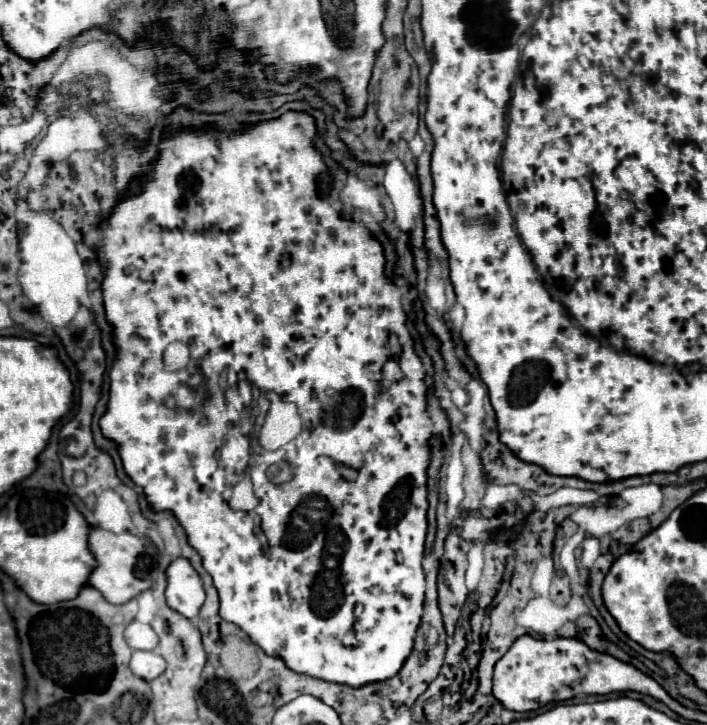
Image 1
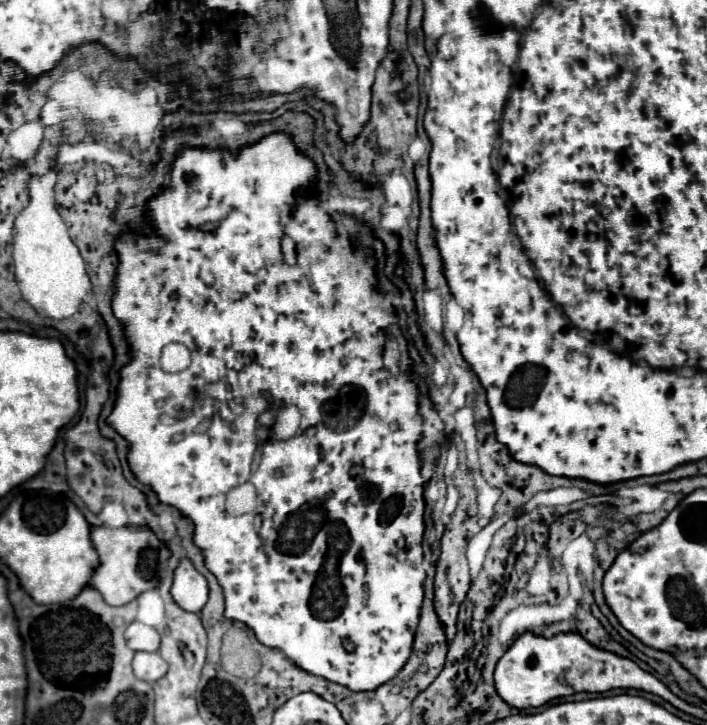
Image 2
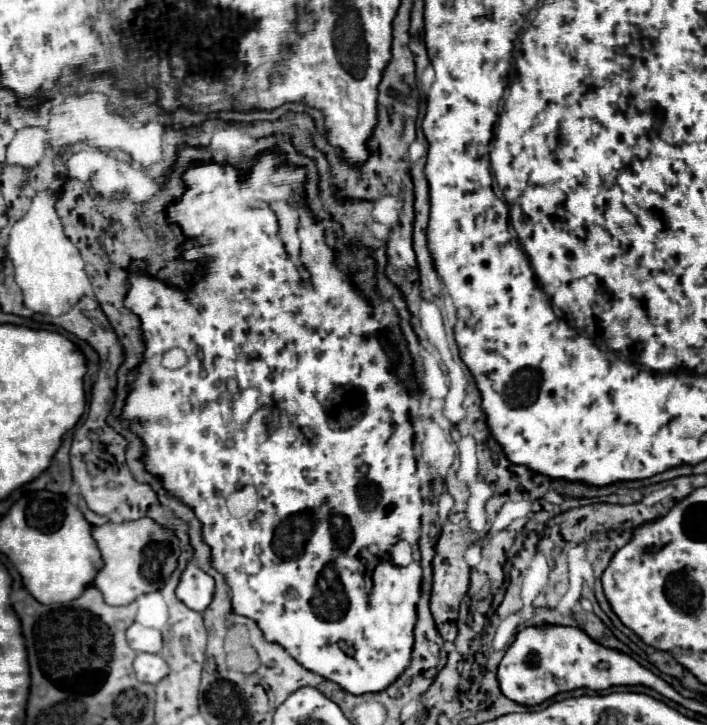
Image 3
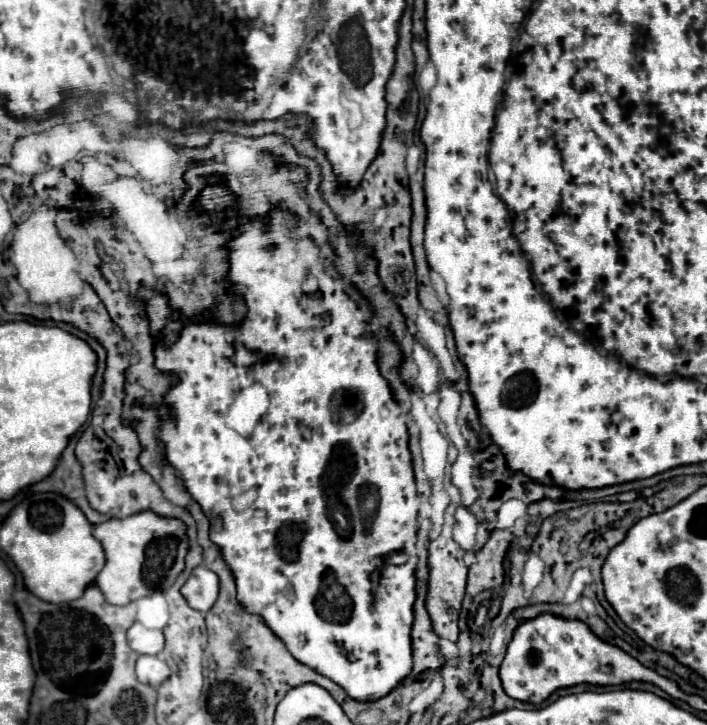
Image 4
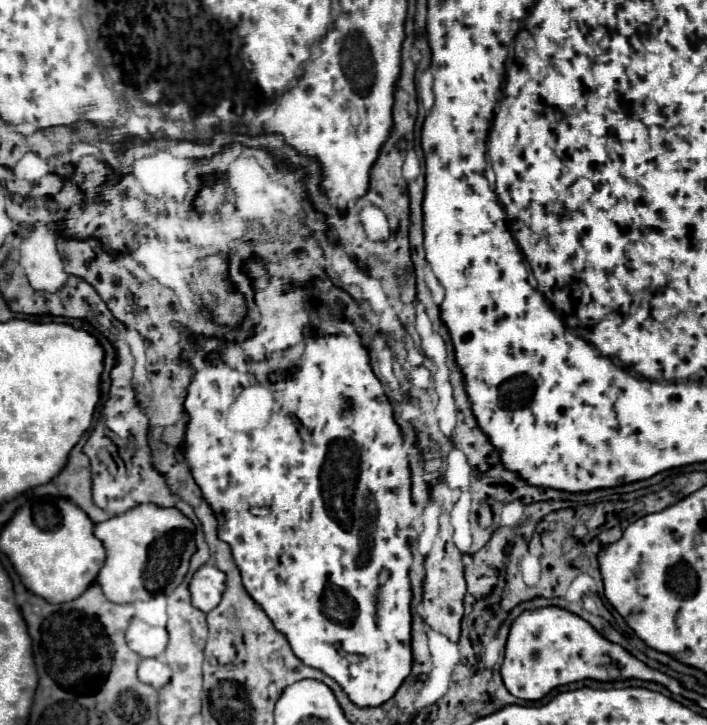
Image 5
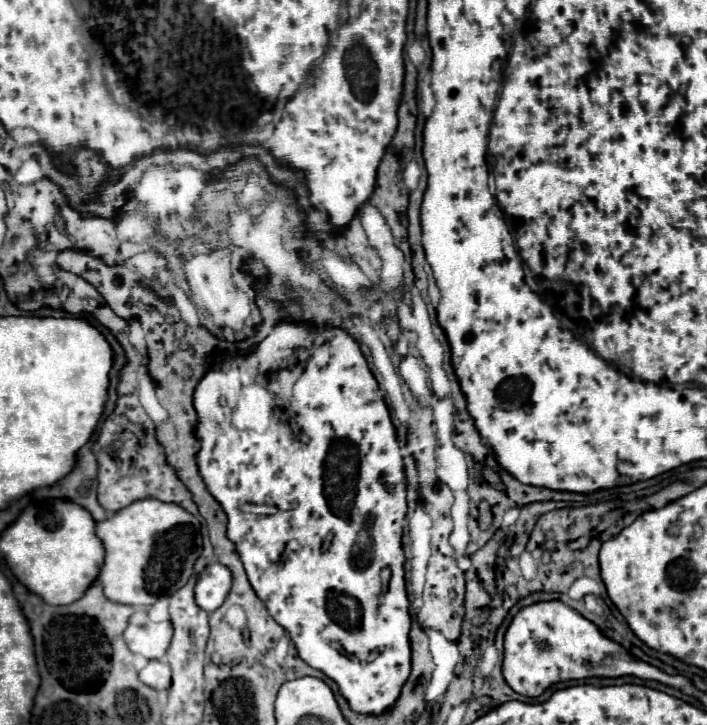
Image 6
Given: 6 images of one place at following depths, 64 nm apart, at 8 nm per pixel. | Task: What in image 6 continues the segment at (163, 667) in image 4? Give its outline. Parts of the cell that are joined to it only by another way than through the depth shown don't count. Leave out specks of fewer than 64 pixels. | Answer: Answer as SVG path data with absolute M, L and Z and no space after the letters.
M150 660L142 670L140 670L140 680L148 684L150 688L156 690L166 690L170 686L170 668L166 662L160 660Z

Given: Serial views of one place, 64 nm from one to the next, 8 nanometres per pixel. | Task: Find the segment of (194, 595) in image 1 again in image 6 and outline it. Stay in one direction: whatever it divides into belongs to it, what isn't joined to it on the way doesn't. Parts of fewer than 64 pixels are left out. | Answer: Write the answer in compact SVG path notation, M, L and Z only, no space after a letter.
M214 562L198 576L194 588L196 604L206 612L214 612L224 604L230 588L232 588L232 572L224 564Z

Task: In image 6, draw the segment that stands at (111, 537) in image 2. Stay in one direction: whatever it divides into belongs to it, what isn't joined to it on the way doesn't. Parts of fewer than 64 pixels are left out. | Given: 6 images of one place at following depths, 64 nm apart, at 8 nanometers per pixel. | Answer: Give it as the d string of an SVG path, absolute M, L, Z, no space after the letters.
M136 500L114 516L96 524L96 536L102 540L106 560L100 570L98 582L104 586L108 600L130 606L154 604L160 596L180 590L194 572L194 564L202 554L202 522L198 516L180 508L178 504L164 504L162 500Z

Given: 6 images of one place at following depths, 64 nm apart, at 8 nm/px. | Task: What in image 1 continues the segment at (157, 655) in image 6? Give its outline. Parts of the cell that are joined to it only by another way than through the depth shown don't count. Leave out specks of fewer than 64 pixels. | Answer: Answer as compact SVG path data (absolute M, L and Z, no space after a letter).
M134 620L132 624L126 626L124 638L132 650L154 650L158 644L158 636L152 630L152 626L142 624L138 620Z

